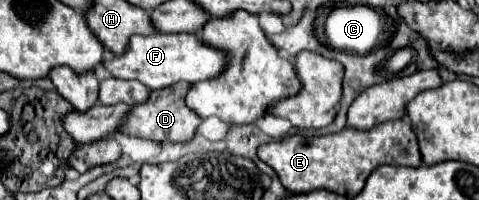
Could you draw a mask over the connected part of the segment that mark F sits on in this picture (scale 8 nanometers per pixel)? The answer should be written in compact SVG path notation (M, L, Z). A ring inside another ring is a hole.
M156 32L152 36L132 36L130 46L126 54L112 56L104 62L104 68L124 80L140 80L150 90L166 88L176 82L200 82L200 80L212 80L220 76L224 66L228 64L226 52L214 50L208 44L204 44L196 34L162 34Z

